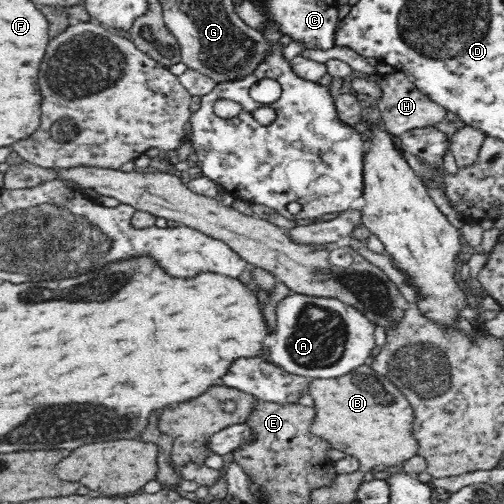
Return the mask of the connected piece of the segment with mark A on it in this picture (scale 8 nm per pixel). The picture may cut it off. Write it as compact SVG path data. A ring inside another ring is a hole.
M290 293L278 303L276 313L276 333L265 348L265 358L272 364L283 368L290 374L304 376L310 379L336 378L351 370L366 364L372 348L376 345L374 336L374 324L358 308L346 304L338 298L326 296L310 296L305 294Z

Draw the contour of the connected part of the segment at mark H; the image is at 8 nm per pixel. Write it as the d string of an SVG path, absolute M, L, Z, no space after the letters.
M395 71L387 74L377 74L375 79L381 90L377 98L377 107L382 116L385 129L398 138L399 134L411 128L424 128L434 126L445 118L446 110L443 106L430 100L415 84L408 80L408 77L401 72Z

